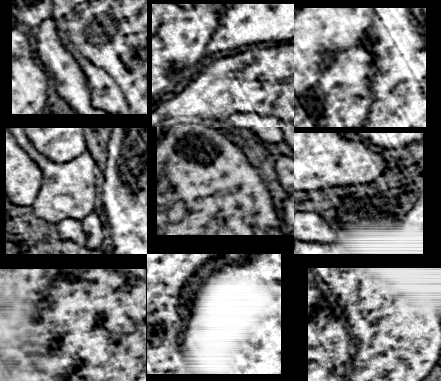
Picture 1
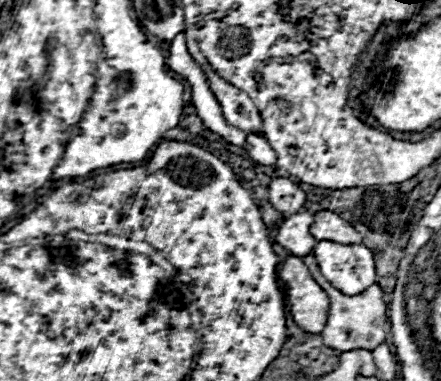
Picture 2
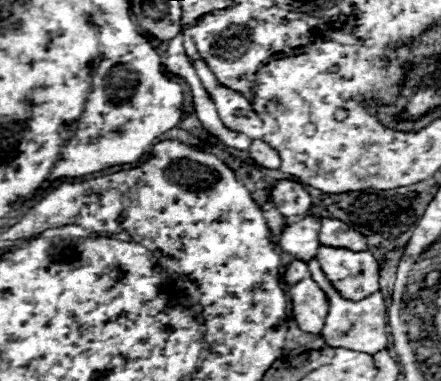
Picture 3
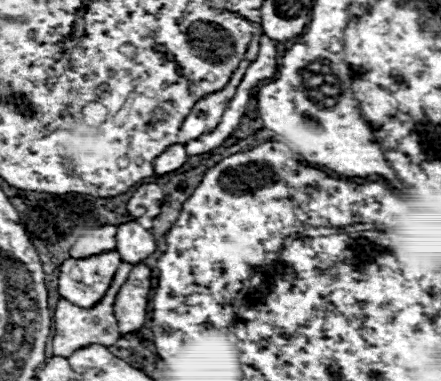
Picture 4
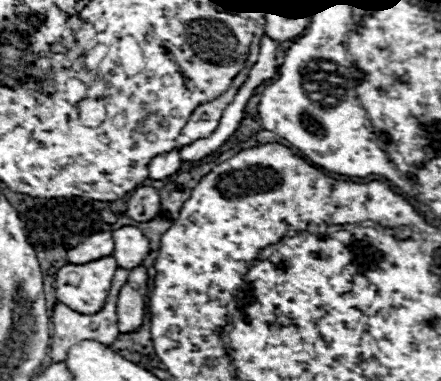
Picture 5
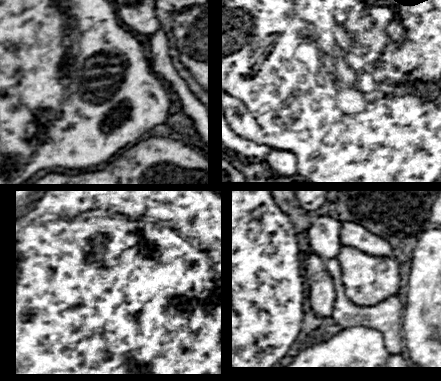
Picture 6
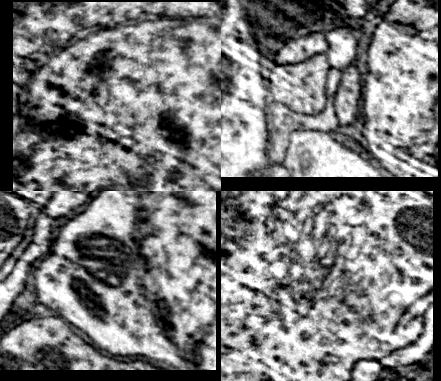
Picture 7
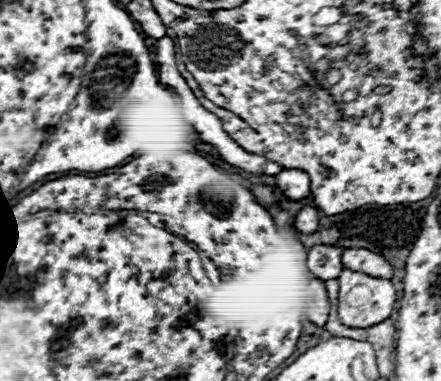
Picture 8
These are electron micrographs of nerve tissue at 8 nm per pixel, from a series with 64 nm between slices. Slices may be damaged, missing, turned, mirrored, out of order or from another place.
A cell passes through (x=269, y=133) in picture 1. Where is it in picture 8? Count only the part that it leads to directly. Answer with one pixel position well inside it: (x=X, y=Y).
(x=295, y=184)

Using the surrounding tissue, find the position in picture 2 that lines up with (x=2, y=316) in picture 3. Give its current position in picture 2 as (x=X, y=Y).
(x=2, y=316)

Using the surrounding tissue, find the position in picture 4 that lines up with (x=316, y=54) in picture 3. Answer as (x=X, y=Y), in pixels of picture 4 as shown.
(x=124, y=54)

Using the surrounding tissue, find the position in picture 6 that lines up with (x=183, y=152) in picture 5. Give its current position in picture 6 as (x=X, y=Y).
(x=258, y=143)

